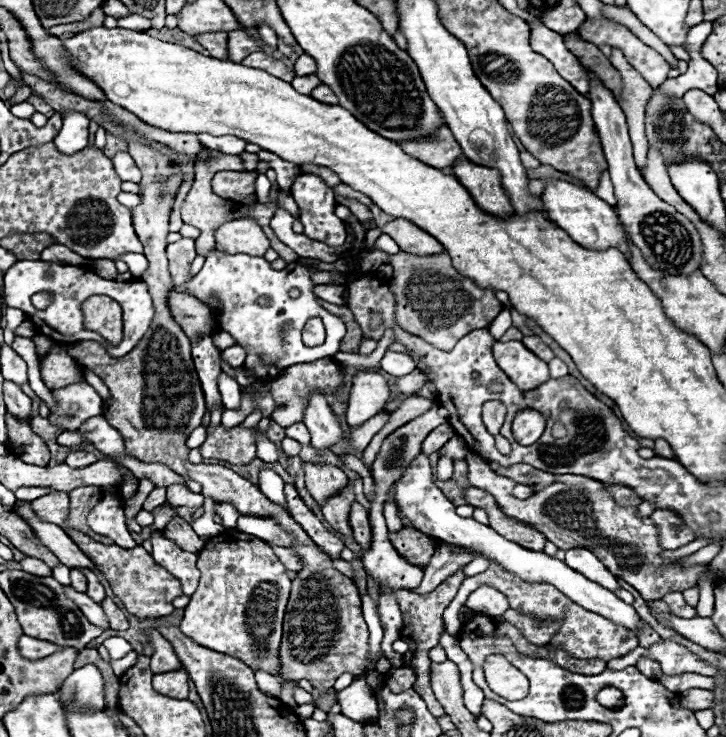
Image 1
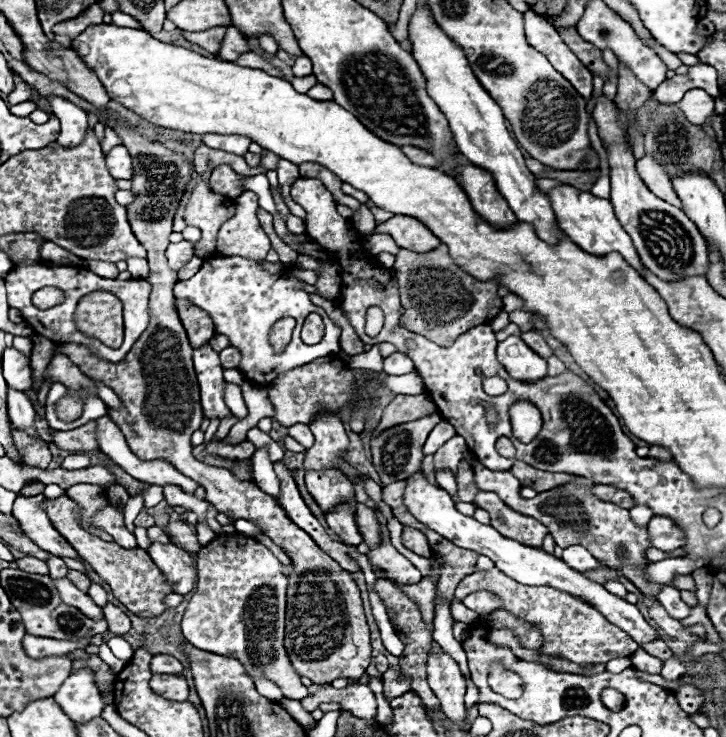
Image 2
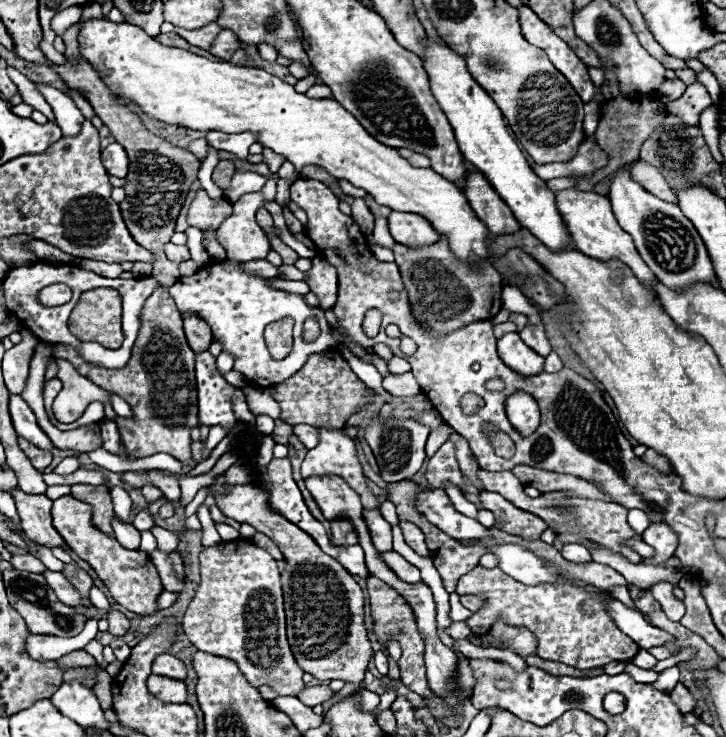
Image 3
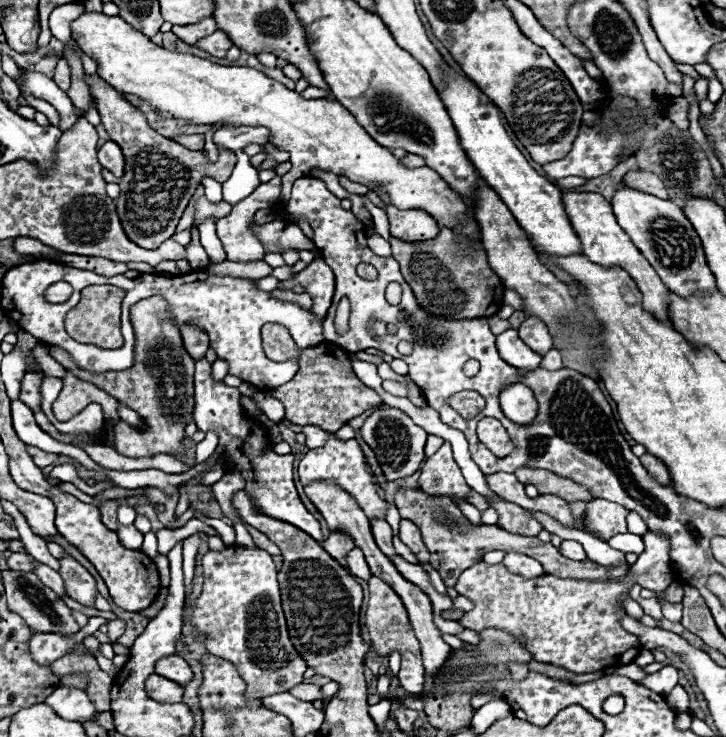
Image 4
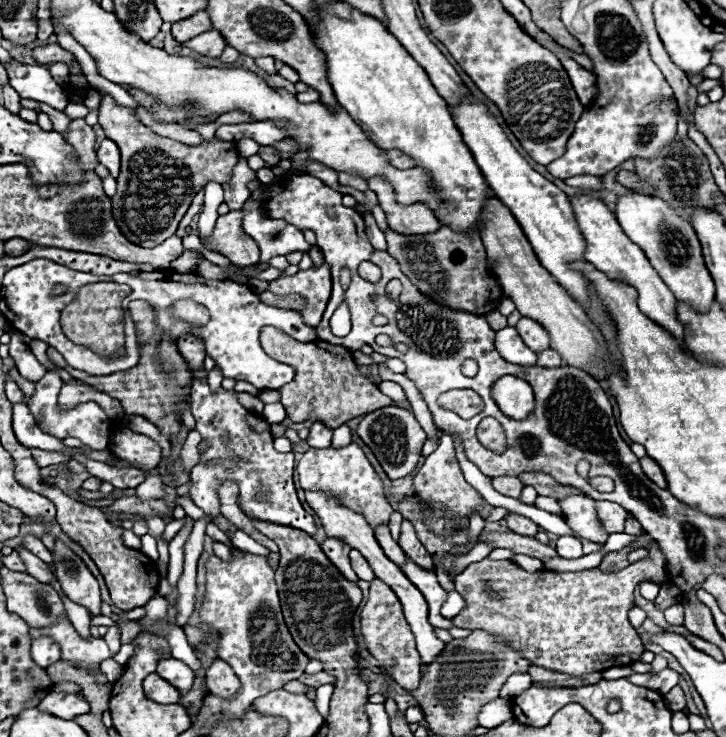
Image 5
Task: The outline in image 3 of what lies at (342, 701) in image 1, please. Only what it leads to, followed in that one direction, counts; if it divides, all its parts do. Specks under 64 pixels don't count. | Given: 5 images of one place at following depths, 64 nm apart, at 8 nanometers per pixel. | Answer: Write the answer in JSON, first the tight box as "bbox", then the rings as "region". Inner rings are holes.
{"bbox":[298,686,380,713],"region":[[[312,686],[312,688],[304,688],[304,692],[300,692],[298,694],[298,698],[306,704],[306,706],[310,706],[310,708],[314,708],[316,704],[322,704],[322,702],[326,702],[328,698],[332,698],[335,693],[328,688],[328,686]],[[365,688],[360,690],[359,696],[361,709],[365,713],[373,713],[376,710],[376,706],[380,704],[380,696]]]}

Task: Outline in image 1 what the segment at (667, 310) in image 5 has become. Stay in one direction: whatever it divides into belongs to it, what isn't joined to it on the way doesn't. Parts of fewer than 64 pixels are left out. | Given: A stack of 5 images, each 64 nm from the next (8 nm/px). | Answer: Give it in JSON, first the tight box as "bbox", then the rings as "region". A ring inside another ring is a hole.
{"bbox":[540,178,630,258],"region":[[[542,178],[542,180],[546,182],[546,186],[544,186],[544,192],[540,198],[544,198],[544,206],[548,206],[548,218],[552,218],[552,222],[556,226],[566,230],[574,242],[578,242],[580,246],[592,248],[592,250],[608,250],[612,246],[612,248],[618,248],[620,252],[624,252],[626,258],[630,258],[624,232],[620,230],[620,224],[614,216],[612,206],[608,206],[604,200],[600,200],[588,188],[576,186],[568,180],[560,180],[560,178]]]}

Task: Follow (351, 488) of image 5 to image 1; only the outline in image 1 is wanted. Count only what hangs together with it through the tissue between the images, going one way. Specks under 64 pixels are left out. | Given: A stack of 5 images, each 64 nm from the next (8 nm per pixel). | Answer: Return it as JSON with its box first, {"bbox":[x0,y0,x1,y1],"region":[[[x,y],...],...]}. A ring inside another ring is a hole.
{"bbox":[304,392,342,448],"region":[[[312,392],[308,396],[308,404],[304,408],[304,424],[310,430],[312,436],[312,446],[314,448],[330,448],[336,442],[342,440],[342,430],[340,424],[336,420],[336,416],[332,414],[324,394]]]}

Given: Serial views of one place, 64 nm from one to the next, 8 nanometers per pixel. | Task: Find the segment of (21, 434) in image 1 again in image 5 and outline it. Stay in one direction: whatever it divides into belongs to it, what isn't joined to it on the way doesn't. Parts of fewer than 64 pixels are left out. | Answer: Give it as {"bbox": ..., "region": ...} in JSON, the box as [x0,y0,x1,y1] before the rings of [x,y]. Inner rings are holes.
{"bbox":[32,450,70,468],"region":[[[32,450],[32,456],[34,460],[38,462],[40,468],[44,466],[50,466],[50,464],[58,464],[58,462],[64,462],[64,460],[70,460],[70,454],[66,452],[46,452],[46,450]]]}

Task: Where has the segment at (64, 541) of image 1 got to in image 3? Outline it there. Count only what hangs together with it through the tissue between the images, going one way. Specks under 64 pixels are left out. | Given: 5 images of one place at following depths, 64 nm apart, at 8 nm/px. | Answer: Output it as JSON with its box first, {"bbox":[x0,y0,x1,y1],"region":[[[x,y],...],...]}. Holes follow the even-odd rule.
{"bbox":[10,492,68,552],"region":[[[10,492],[10,494],[16,500],[16,510],[26,536],[40,546],[62,548],[68,552],[68,544],[52,526],[52,516],[50,516],[52,500],[48,500],[44,494],[36,494],[36,496],[24,492]]]}

